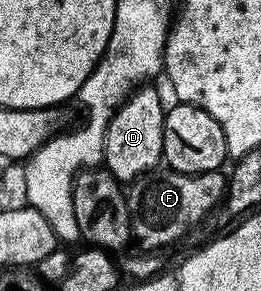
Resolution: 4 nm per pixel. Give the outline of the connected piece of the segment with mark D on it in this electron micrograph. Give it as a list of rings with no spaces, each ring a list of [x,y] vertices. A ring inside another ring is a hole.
[[[143,85],[114,108],[107,121],[103,163],[120,184],[127,185],[156,170],[163,163],[163,117],[165,103],[151,85]]]

